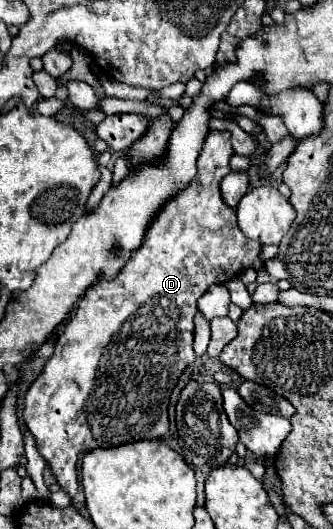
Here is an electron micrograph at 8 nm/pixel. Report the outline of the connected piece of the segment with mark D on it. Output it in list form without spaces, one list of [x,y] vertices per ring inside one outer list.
[[[210,131],[202,155],[198,157],[198,175],[186,191],[176,195],[156,215],[148,227],[146,239],[138,251],[112,281],[98,281],[80,299],[76,311],[56,341],[56,351],[42,373],[26,391],[22,403],[22,421],[36,439],[36,449],[54,473],[56,483],[70,499],[78,493],[76,461],[81,453],[98,447],[116,447],[142,439],[158,439],[168,433],[168,401],[182,371],[194,363],[194,315],[196,301],[214,283],[228,283],[240,269],[260,269],[260,243],[244,237],[238,229],[236,213],[220,197],[220,179],[230,171],[230,133]]]

